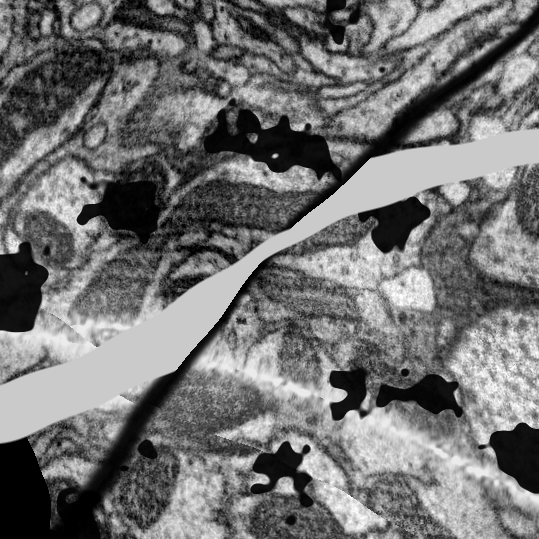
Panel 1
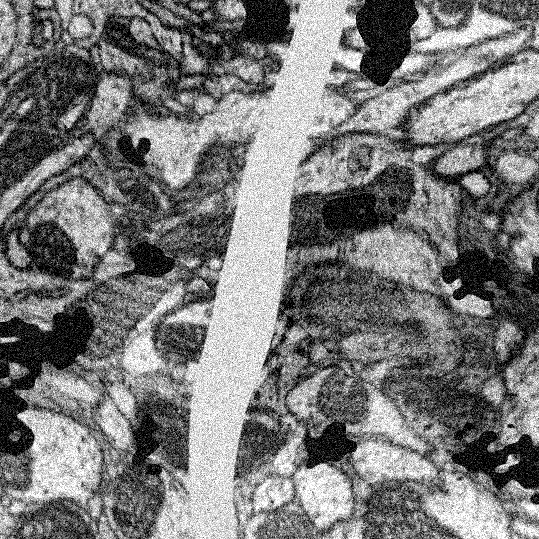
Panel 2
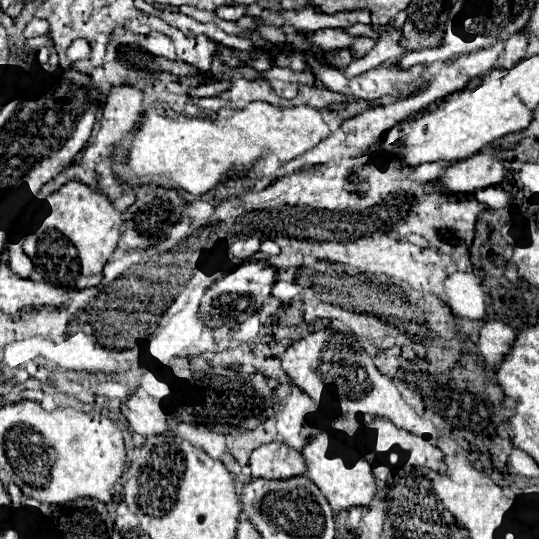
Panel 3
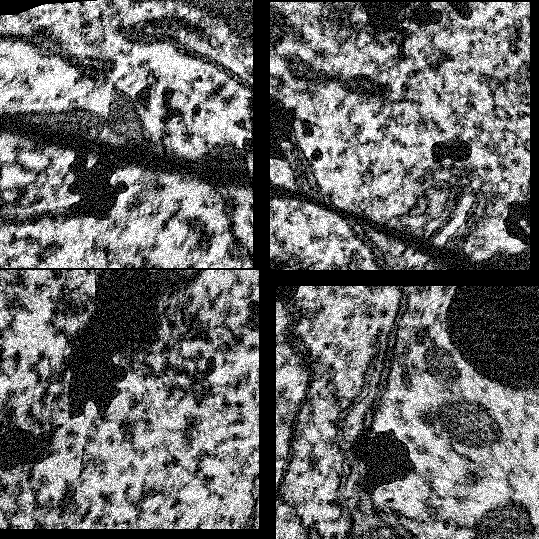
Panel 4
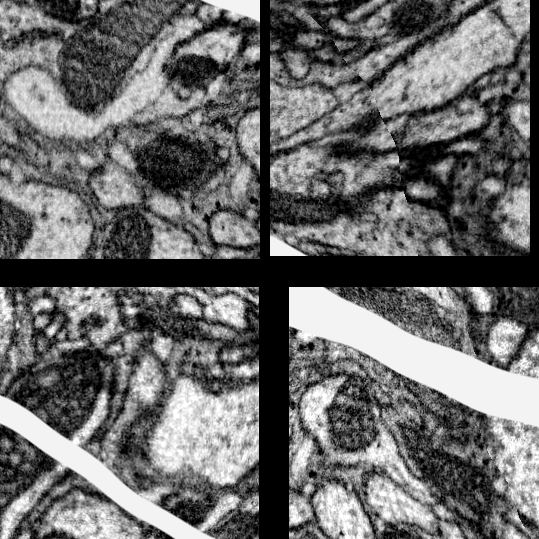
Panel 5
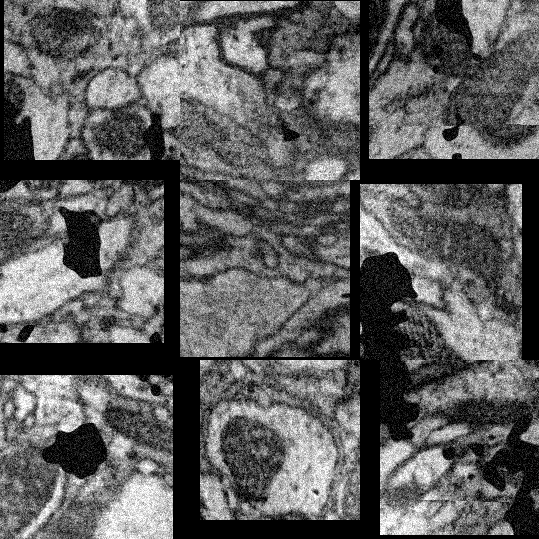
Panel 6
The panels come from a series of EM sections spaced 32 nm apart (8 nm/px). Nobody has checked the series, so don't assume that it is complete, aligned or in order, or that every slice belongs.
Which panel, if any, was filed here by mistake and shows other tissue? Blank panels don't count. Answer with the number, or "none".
4

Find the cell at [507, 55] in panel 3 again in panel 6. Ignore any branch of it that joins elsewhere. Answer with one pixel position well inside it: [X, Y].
[124, 197]

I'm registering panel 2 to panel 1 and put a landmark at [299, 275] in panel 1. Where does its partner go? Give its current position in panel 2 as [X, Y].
[346, 271]

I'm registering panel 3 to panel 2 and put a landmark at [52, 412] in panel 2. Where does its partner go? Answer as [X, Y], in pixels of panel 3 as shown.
[74, 412]

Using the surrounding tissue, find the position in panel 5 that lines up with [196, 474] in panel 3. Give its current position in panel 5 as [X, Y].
[161, 241]

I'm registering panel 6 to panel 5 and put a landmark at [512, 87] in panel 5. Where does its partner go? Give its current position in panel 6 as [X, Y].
[112, 312]

